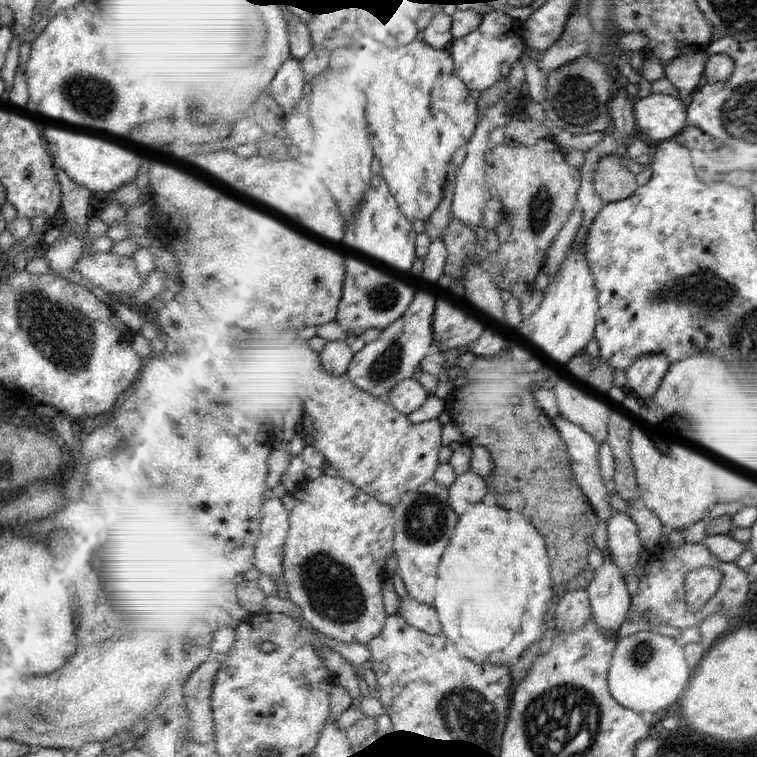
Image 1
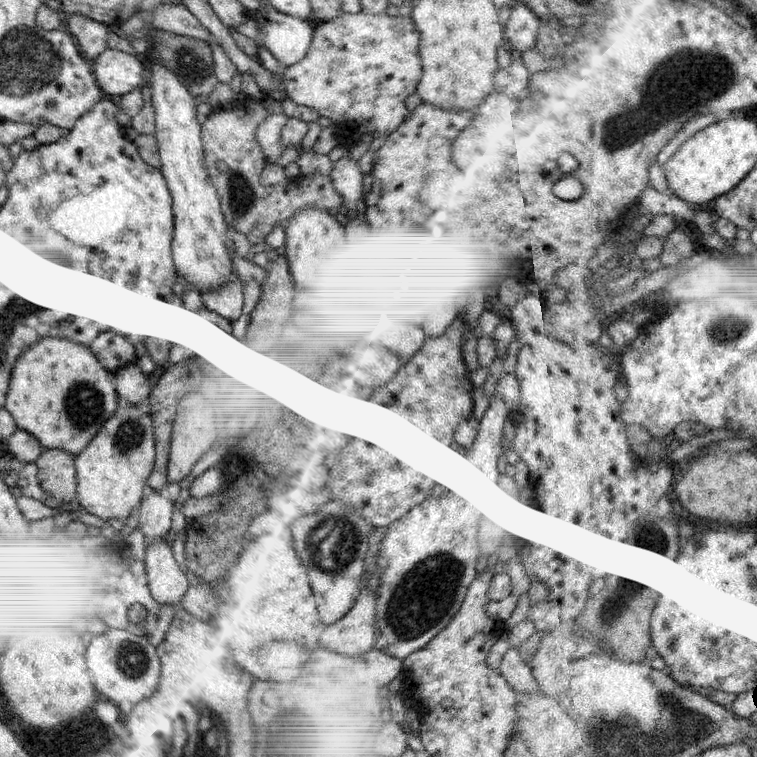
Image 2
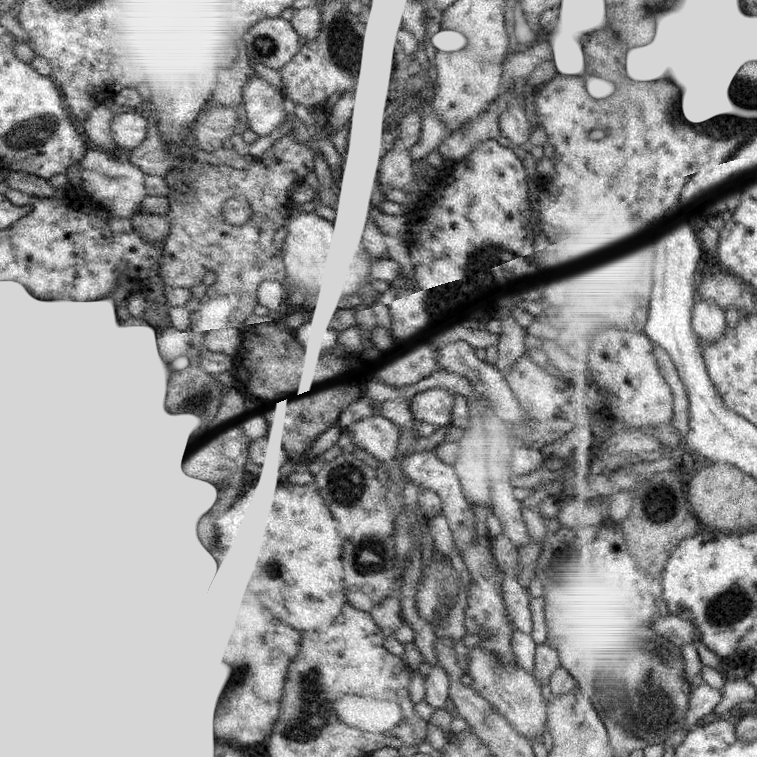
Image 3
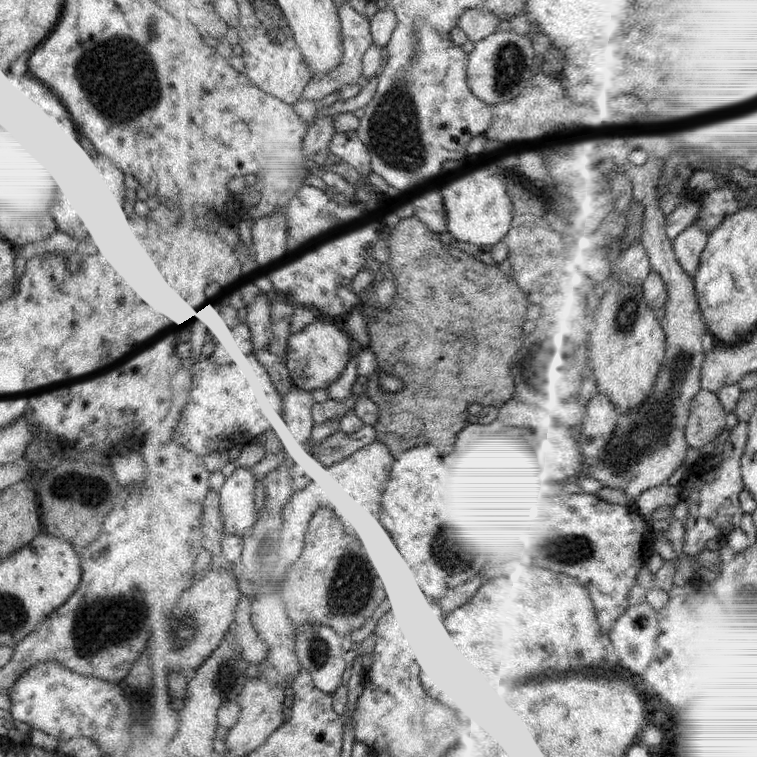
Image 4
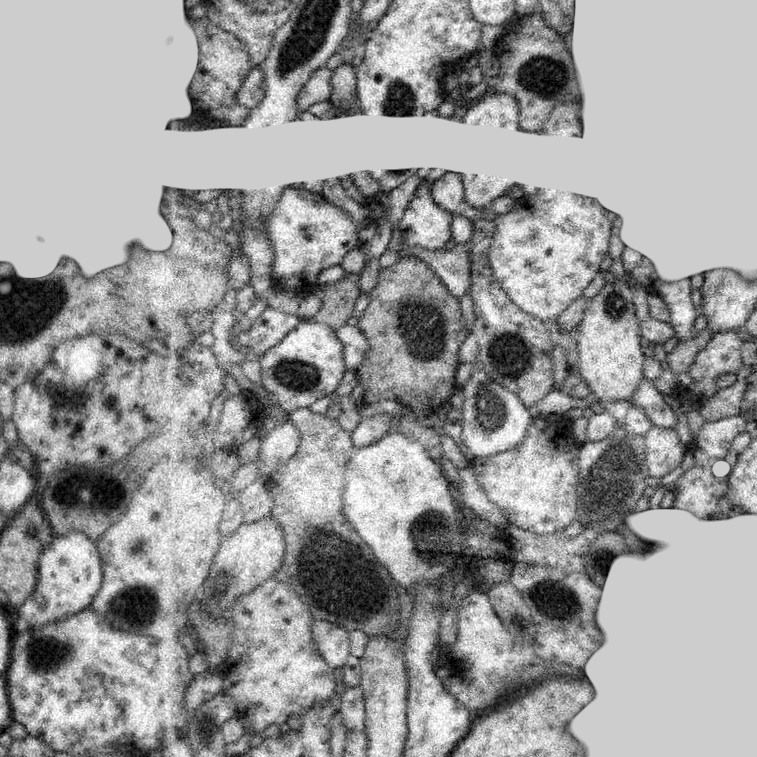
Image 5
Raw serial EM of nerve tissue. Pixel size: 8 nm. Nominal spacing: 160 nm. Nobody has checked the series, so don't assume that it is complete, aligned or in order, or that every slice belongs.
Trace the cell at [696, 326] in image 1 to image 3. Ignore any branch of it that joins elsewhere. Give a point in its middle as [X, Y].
[71, 255]

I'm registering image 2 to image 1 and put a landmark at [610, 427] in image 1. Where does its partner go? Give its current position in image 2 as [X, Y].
[164, 450]

